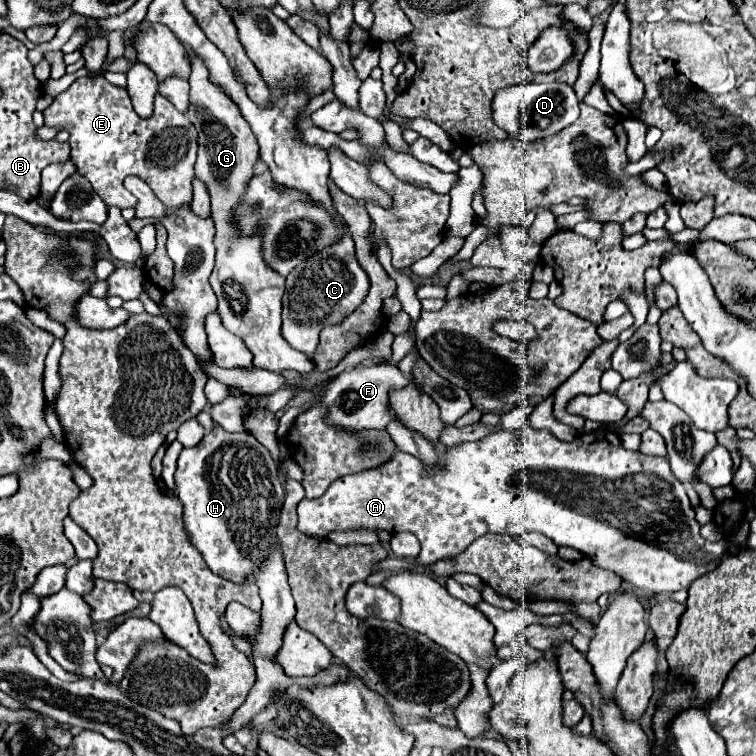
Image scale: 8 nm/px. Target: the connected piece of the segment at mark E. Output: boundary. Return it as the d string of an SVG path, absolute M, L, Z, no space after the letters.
M103 76L95 80L77 78L43 114L45 126L63 126L71 134L71 160L77 164L77 172L93 184L93 190L107 206L131 208L135 204L135 196L123 186L125 176L139 176L147 182L159 202L167 208L179 208L191 202L197 130L187 116L173 108L161 94L155 98L153 116L143 120L133 110L131 98L123 88L109 84Z

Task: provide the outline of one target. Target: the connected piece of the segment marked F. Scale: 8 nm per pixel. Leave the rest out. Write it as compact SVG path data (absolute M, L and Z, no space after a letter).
M409 332L397 334L393 342L393 358L383 366L355 366L353 370L341 372L331 384L327 384L323 400L319 404L329 408L327 422L341 426L345 430L365 430L365 428L385 428L395 416L389 408L389 392L405 388L409 380L395 368L395 364L413 350L415 342Z

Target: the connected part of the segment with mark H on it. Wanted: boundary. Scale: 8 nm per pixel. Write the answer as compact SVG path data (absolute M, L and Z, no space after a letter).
M215 426L203 436L199 446L183 448L183 452L179 454L175 484L177 498L184 505L184 528L191 542L203 554L211 572L231 582L253 580L255 570L269 556L269 548L275 542L277 524L285 500L285 488L279 480L277 464L275 460L271 460L269 450L263 444L259 444L251 434L227 432Z

